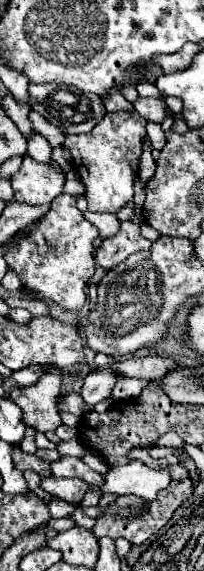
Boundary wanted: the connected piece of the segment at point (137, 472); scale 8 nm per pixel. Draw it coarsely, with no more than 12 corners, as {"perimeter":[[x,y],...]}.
{"perimeter":[[141,460],[111,468],[103,494],[155,500],[169,484],[169,470]]}

